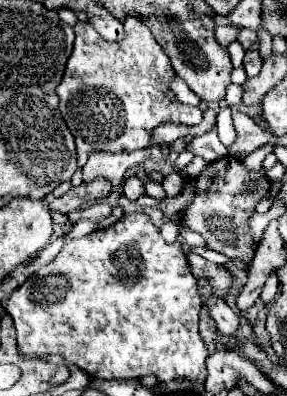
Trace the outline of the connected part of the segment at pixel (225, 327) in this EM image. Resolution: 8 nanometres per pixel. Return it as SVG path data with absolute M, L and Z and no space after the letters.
M212 295L212 299L208 299L208 305L210 305L210 315L218 325L218 331L226 337L234 337L238 323L240 323L238 315L222 299L218 299L214 295Z

